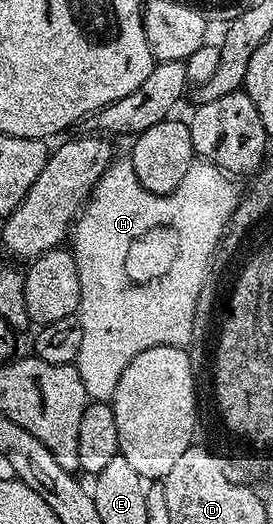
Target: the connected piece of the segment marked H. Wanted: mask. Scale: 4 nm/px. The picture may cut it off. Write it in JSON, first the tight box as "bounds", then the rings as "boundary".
{"bounds":[70,156,242,402],"boundary":[[[117,156],[100,176],[70,230],[70,248],[78,263],[78,283],[82,283],[82,295],[78,310],[78,316],[82,323],[82,347],[78,347],[78,355],[74,364],[78,375],[82,375],[82,383],[92,401],[111,402],[114,391],[118,387],[118,379],[122,379],[122,371],[126,371],[126,367],[130,367],[130,359],[134,359],[134,355],[142,355],[142,351],[146,351],[150,347],[175,345],[178,341],[188,339],[188,332],[191,329],[192,305],[195,304],[197,286],[200,285],[201,273],[204,271],[205,257],[218,251],[219,243],[223,240],[229,221],[234,215],[236,204],[242,196],[241,187],[236,186],[239,184],[229,174],[223,173],[218,166],[212,165],[209,161],[199,159],[193,160],[190,171],[186,171],[182,183],[178,183],[178,187],[173,193],[167,195],[151,193],[146,191],[146,187],[142,187],[142,183],[138,183],[138,175],[134,175],[131,160],[127,156],[119,157]]]}

